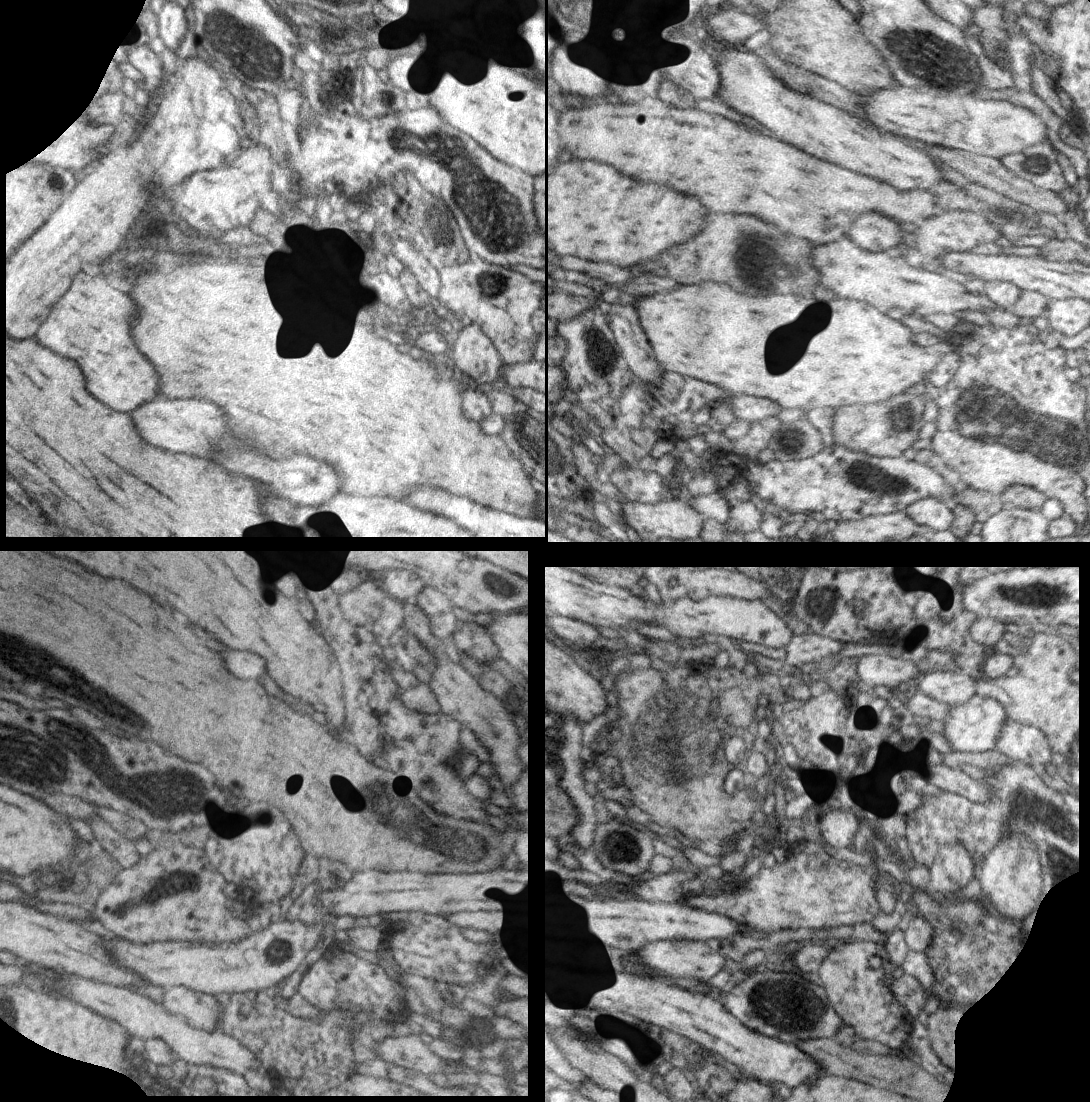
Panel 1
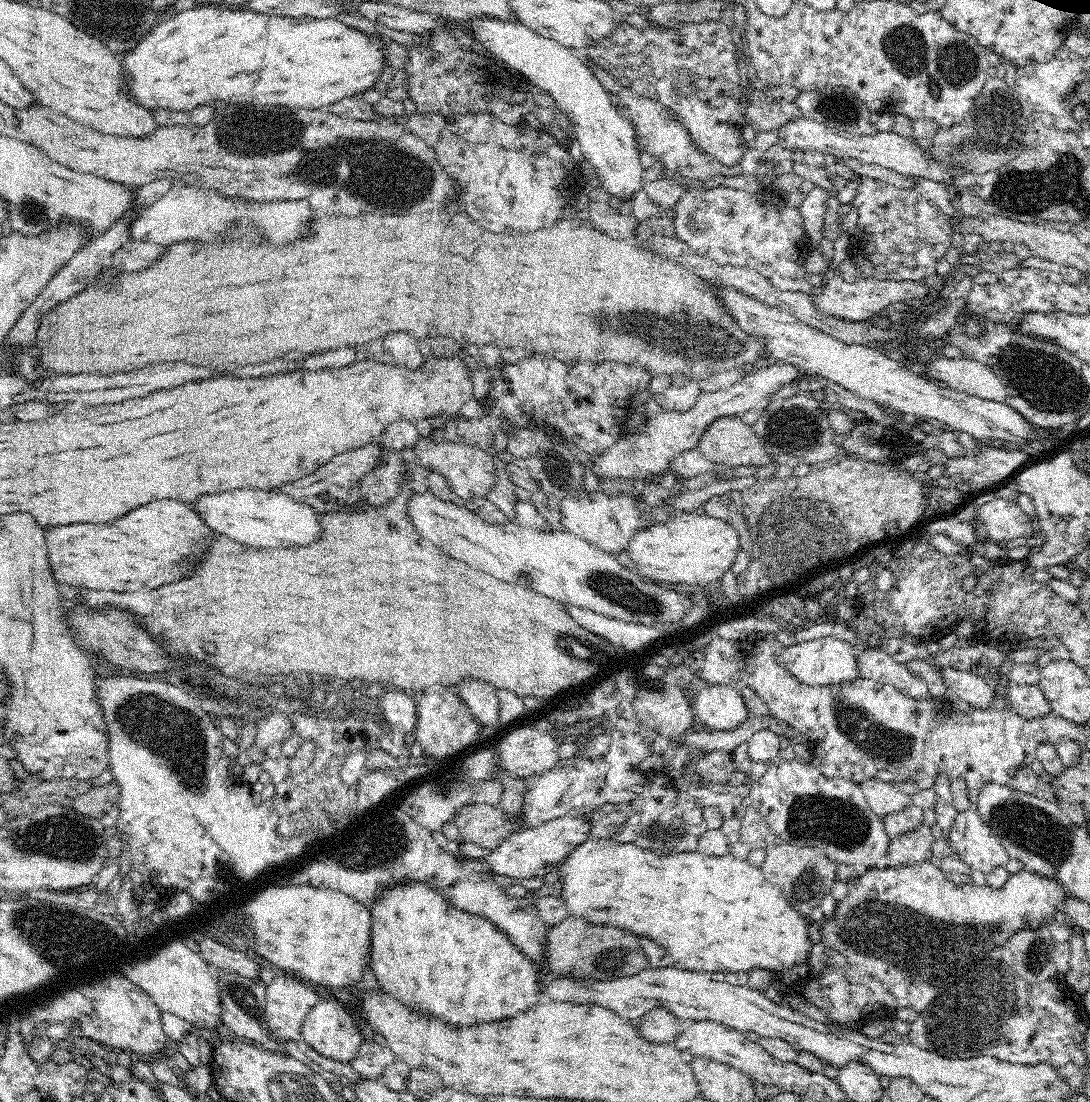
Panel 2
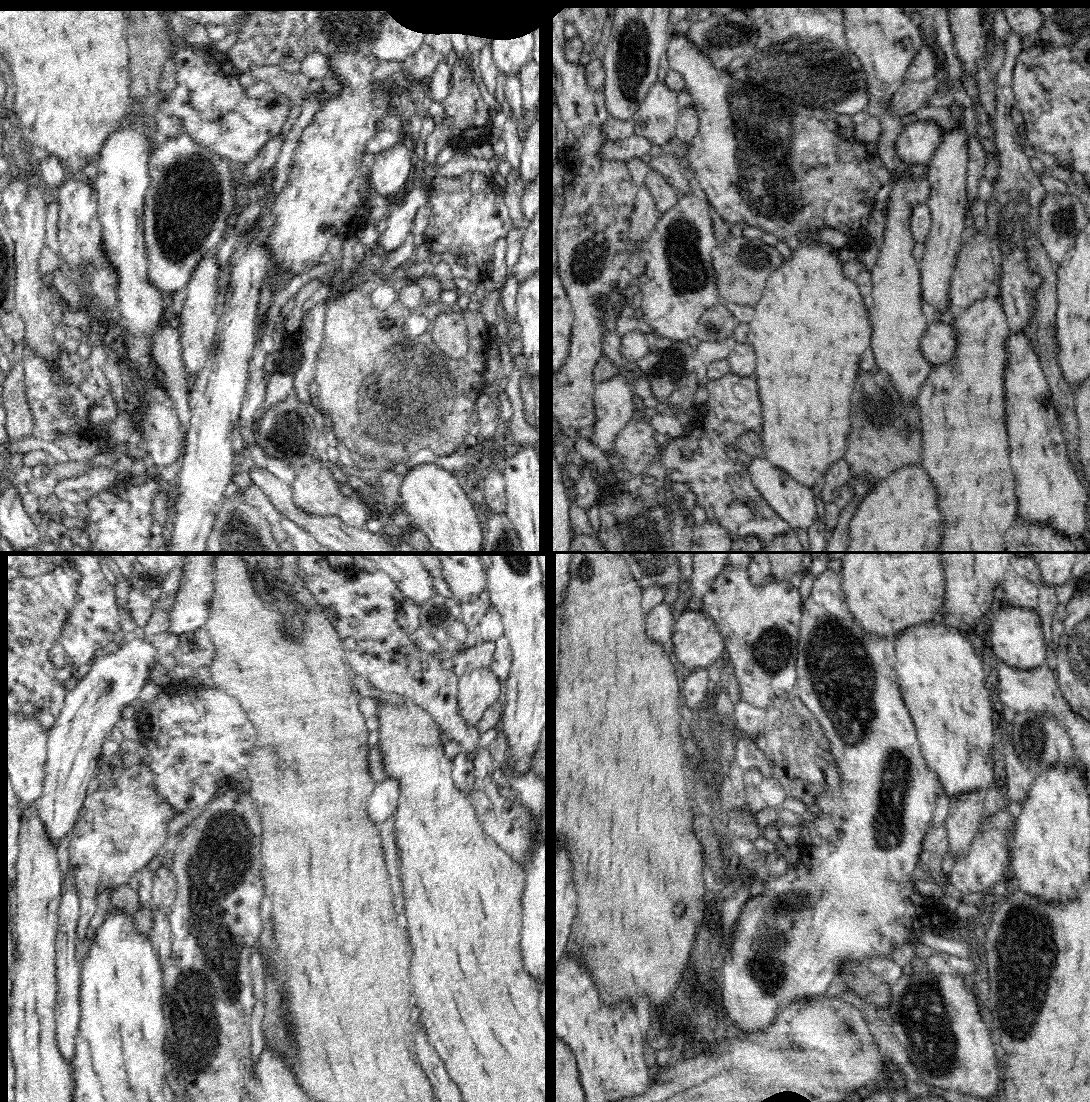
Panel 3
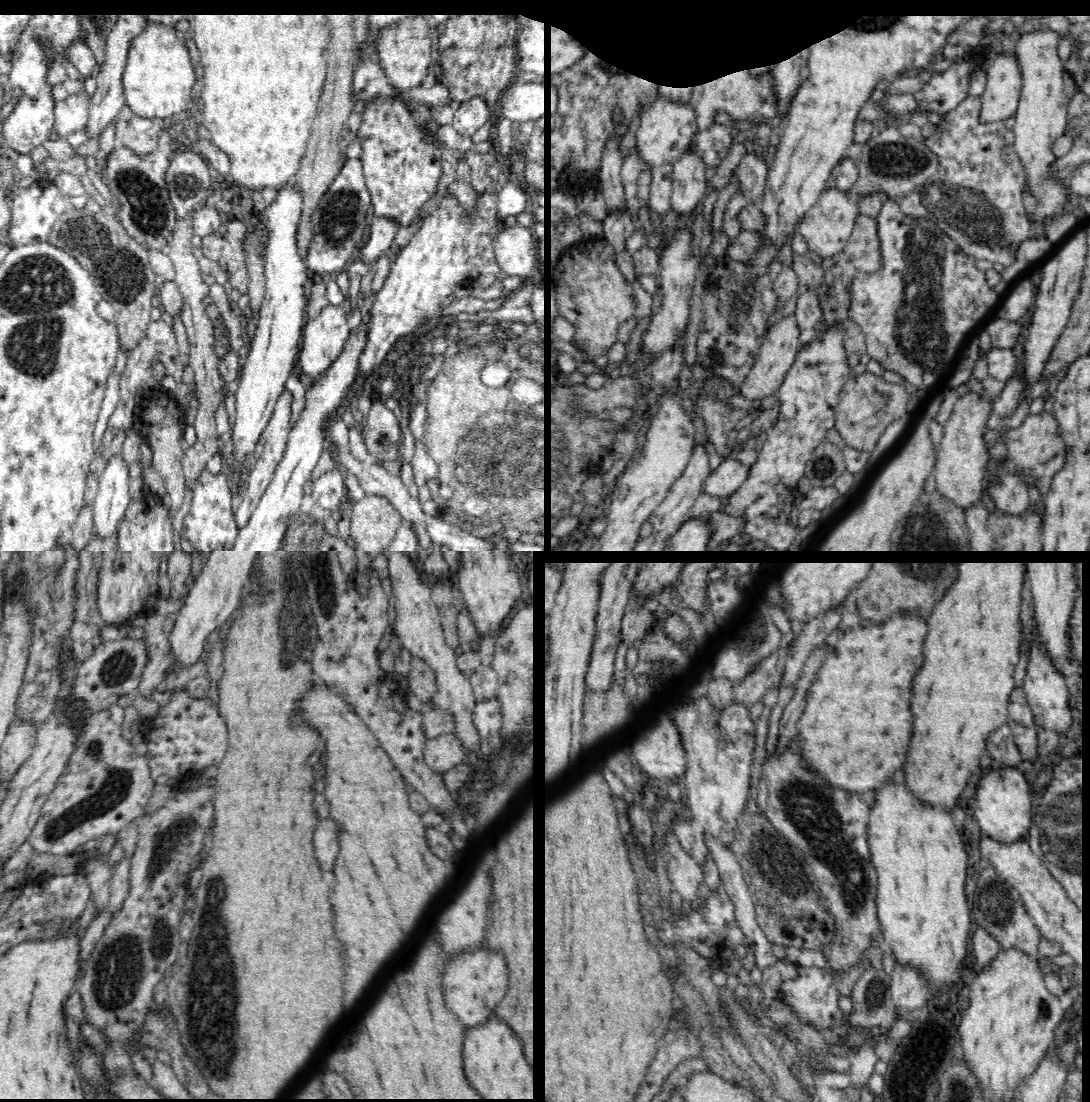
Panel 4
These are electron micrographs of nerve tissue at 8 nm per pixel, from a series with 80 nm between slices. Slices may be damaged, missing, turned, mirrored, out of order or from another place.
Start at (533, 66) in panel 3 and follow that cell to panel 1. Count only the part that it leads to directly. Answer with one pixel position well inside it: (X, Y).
(953, 686)

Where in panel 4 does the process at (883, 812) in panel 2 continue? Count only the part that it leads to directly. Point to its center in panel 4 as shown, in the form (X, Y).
(778, 354)

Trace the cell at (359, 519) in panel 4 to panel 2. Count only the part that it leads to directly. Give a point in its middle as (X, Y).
(730, 442)

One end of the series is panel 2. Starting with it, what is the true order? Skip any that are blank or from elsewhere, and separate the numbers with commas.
2, 3, 1, 4

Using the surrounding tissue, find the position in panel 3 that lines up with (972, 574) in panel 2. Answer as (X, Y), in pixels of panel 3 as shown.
(447, 168)

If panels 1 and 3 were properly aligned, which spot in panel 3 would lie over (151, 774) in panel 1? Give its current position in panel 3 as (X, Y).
(227, 886)

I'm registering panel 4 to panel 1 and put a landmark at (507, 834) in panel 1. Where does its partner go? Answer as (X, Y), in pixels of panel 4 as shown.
(330, 517)

